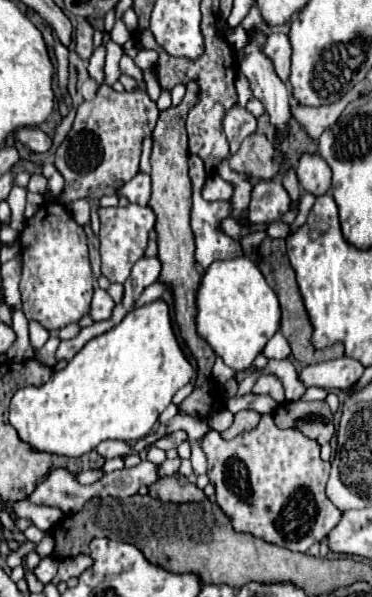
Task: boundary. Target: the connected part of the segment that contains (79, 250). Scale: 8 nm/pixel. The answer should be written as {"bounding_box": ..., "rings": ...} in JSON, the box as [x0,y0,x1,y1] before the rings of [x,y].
{"bounding_box":[21,201,93,331],"rings":[[[47,201],[21,231],[21,303],[23,313],[31,321],[41,323],[47,331],[59,331],[63,325],[77,323],[89,313],[93,297],[93,273],[87,255],[87,237],[73,215],[61,205]]]}

